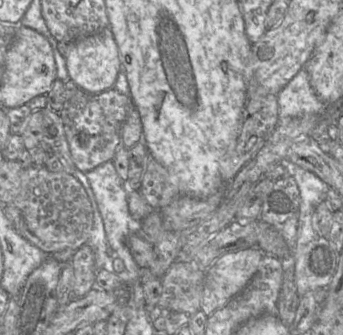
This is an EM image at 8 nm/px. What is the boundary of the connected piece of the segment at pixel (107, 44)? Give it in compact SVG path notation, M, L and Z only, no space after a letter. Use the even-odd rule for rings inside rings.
M109 27L97 34L74 41L65 61L69 79L79 88L90 94L114 88L122 66L118 45Z

